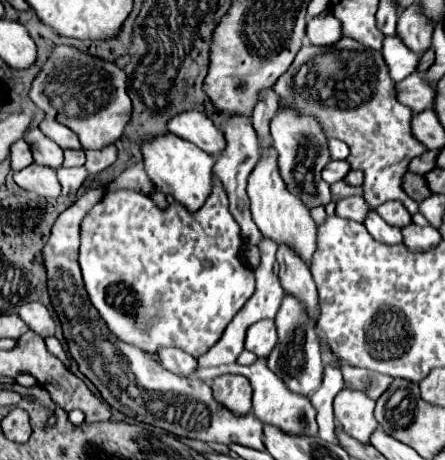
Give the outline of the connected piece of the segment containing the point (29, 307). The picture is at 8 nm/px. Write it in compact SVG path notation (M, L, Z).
M32 301L32 303L24 303L18 307L18 315L22 321L28 323L28 327L38 333L40 337L48 337L54 335L56 323L52 321L48 309L40 303L40 301Z

